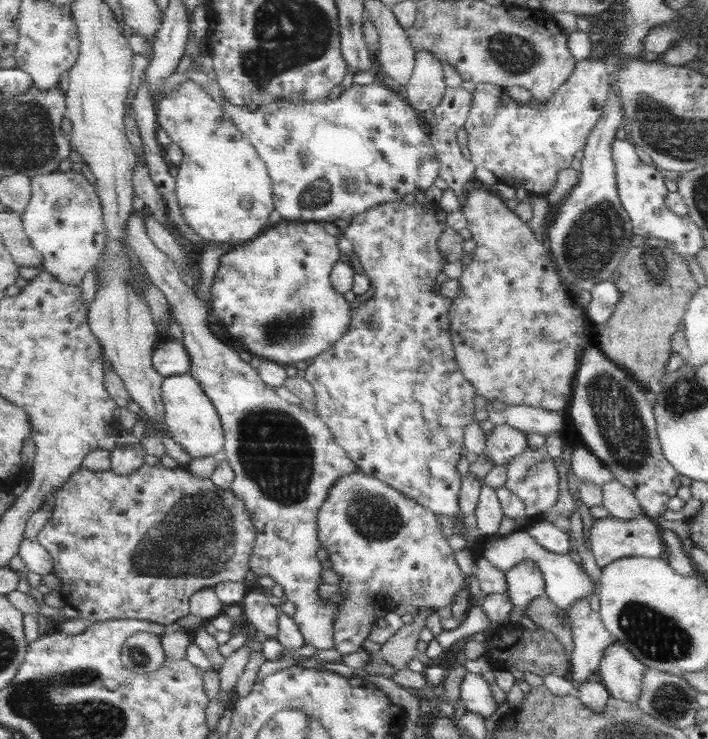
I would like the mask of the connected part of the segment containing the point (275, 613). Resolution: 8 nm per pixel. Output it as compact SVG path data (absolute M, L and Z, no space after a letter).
M261 592L247 593L240 606L257 632L265 635L265 639L277 640L280 607L273 606L269 597Z

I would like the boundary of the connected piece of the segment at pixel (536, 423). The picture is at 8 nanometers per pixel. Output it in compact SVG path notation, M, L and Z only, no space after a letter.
M491 405L486 411L493 425L509 425L527 435L540 434L545 437L559 432L564 424L560 412L527 405L506 405L503 410L497 410Z

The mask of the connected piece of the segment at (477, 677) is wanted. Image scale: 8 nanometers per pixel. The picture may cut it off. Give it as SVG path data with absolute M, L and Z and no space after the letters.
M470 670L464 676L460 686L460 700L467 710L489 718L497 712L497 700L489 688L489 682L483 680L480 670Z

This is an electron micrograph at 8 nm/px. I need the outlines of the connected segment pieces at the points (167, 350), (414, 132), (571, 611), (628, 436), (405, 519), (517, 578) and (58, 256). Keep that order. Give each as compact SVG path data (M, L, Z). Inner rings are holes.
M173 340L158 345L152 358L154 367L164 377L185 374L189 372L192 365L190 354L185 345Z
M373 83L370 85L352 84L345 89L335 99L327 97L317 102L300 102L295 104L288 100L278 100L271 104L259 106L258 109L248 110L245 106L233 104L228 99L227 103L222 105L226 115L239 127L239 130L246 134L249 142L253 143L254 148L258 151L259 156L266 162L271 180L274 182L274 199L276 208L276 218L288 221L317 221L320 224L324 222L333 223L337 219L346 220L353 219L355 216L367 212L375 206L383 206L387 202L401 202L405 194L417 194L422 191L424 194L434 187L435 180L440 177L439 170L441 168L438 152L435 151L434 143L431 141L430 134L421 124L420 112L416 108L411 108L409 102L405 102L397 92L393 92L391 88L383 84Z
M587 599L572 602L566 608L567 621L572 637L571 678L573 691L589 678L597 675L599 660L605 648L617 641L602 626L598 614L593 612Z
M588 344L583 350L582 360L579 361L575 373L573 391L568 409L571 422L581 436L581 444L587 447L607 470L611 471L616 481L635 496L643 516L652 520L659 517L668 509L667 500L675 496L675 491L680 486L680 474L677 474L677 471L663 458L652 413L652 399L648 390L636 383L621 367L615 366L615 363L603 354L596 344Z
M359 470L345 475L335 482L325 504L320 508L318 514L318 531L319 540L322 542L322 547L328 553L332 568L342 576L342 582L339 584L340 593L337 597L339 601L342 601L342 605L340 606L340 611L337 613L334 628L334 648L341 656L358 652L362 649L363 642L369 639L371 632L375 628L373 626L373 624L375 624L375 606L373 604L382 605L383 609L387 611L393 610L392 605L394 604L404 603L416 607L435 607L437 610L437 608L441 608L441 606L450 606L450 604L453 604L453 600L455 600L455 596L457 596L457 590L461 590L465 582L466 589L468 590L467 578L459 569L459 564L457 564L457 560L455 560L453 548L449 546L449 539L443 536L443 528L441 528L441 524L439 524L439 520L437 520L435 511L429 510L429 508L418 503L414 498L403 494L403 491L389 486L389 484L383 482L383 479L377 478L375 475L368 475Z
M524 560L513 570L506 572L508 595L517 608L529 605L535 597L545 594L545 579L532 560Z
M87 171L51 172L31 178L32 198L23 213L26 233L44 256L43 268L55 279L80 287L85 274L95 269L106 248L103 204Z

